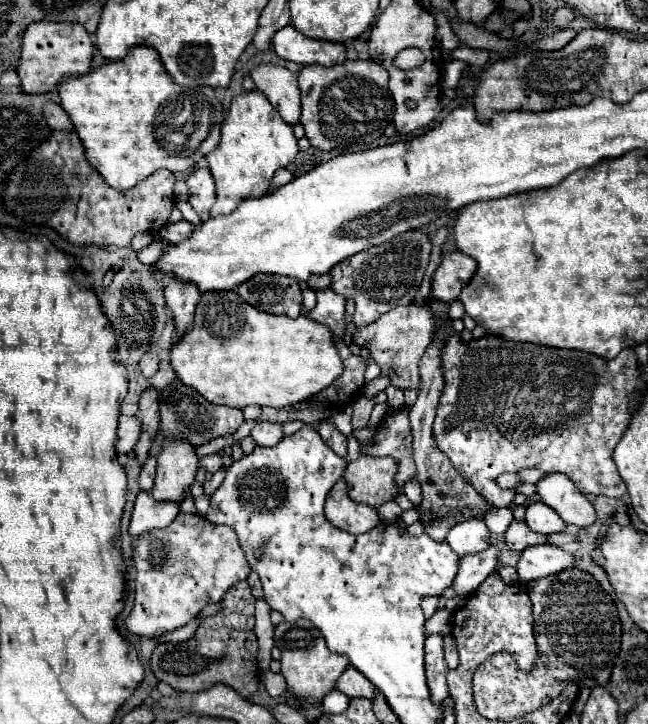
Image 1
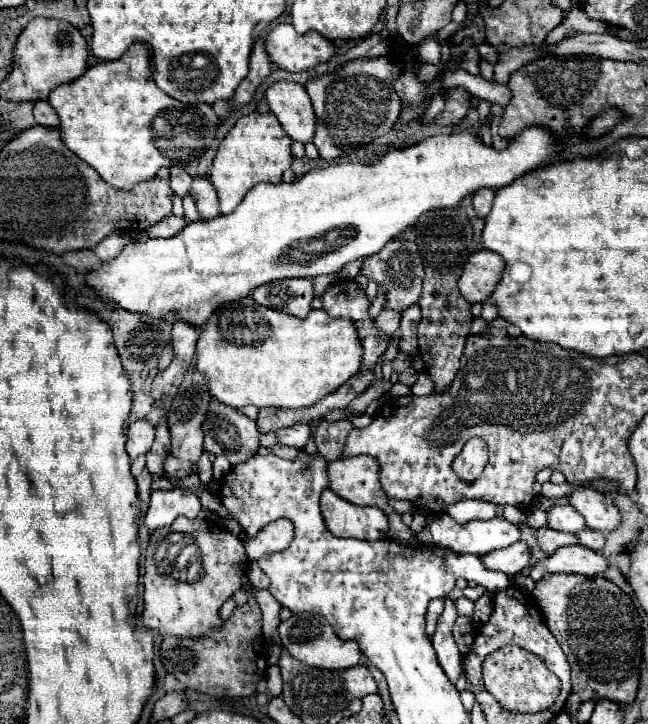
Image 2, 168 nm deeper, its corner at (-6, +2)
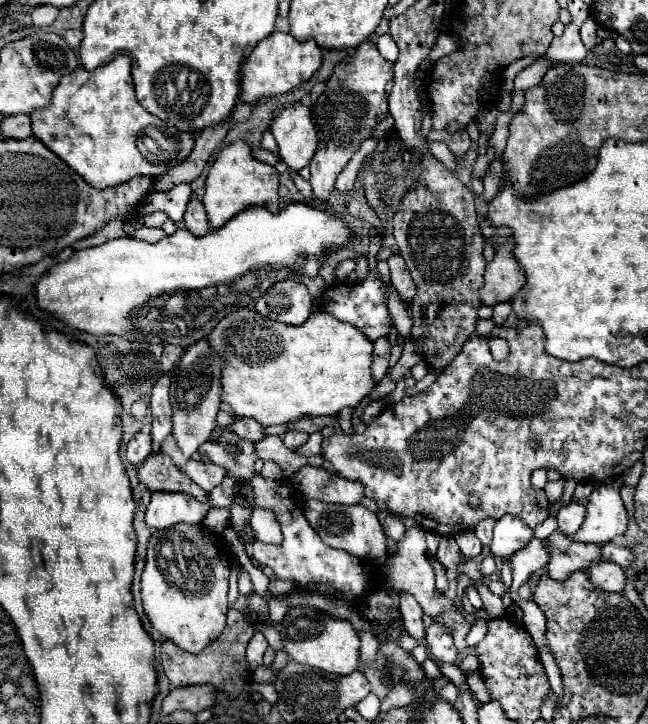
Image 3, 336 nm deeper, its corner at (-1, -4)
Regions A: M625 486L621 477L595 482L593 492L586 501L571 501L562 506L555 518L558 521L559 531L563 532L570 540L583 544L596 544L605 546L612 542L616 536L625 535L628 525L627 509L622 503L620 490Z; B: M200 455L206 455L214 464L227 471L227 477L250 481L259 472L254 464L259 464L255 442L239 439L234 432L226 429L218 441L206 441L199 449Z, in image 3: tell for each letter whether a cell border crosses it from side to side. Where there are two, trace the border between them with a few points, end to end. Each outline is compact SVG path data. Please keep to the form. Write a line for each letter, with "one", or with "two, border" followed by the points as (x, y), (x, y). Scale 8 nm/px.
A: two, border (586, 501), (584, 519), (580, 527), (570, 537)
B: one

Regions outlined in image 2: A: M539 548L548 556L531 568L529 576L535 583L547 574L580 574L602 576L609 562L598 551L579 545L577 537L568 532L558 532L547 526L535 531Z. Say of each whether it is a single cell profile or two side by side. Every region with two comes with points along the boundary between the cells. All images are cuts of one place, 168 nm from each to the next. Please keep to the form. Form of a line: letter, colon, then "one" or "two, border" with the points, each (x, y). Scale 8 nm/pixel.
A: two, border (578, 543), (561, 545), (548, 555)

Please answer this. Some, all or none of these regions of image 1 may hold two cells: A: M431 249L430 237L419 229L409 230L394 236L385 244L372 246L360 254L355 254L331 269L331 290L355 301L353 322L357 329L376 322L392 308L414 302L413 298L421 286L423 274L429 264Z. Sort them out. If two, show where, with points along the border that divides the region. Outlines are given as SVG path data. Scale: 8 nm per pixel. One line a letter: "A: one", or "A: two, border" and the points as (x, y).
A: one

